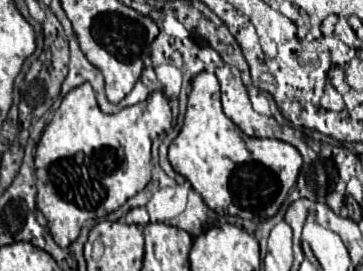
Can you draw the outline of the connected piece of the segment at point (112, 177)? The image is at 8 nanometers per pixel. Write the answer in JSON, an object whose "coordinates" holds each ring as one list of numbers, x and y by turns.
{"coordinates":[[82,83,62,99,60,107,54,111,52,121,44,129,42,139,38,141,34,157,36,189,38,189,36,205,48,221,48,229,52,225,52,237,60,247,68,247,78,237,86,221,104,219,108,213,116,211,120,205,124,205,130,197,134,197,148,185,152,173,150,163,152,139,158,137,162,131,166,131,172,125,170,121,172,121,170,105,162,91,152,91,146,101,124,107,116,115,100,111,90,83]]}

